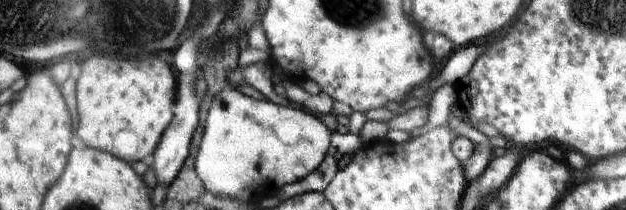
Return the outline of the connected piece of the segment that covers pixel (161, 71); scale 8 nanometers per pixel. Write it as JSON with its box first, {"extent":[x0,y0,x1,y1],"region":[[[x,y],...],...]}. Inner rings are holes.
{"extent":[76,56,176,164],"region":[[[91,56],[80,64],[81,74],[76,79],[76,101],[79,114],[77,136],[86,147],[108,152],[125,162],[132,164],[139,160],[146,161],[145,156],[154,154],[164,130],[171,124],[172,106],[176,98],[175,74],[173,70],[159,60],[157,56],[142,56],[141,60],[131,58],[121,60],[113,56]]]}

